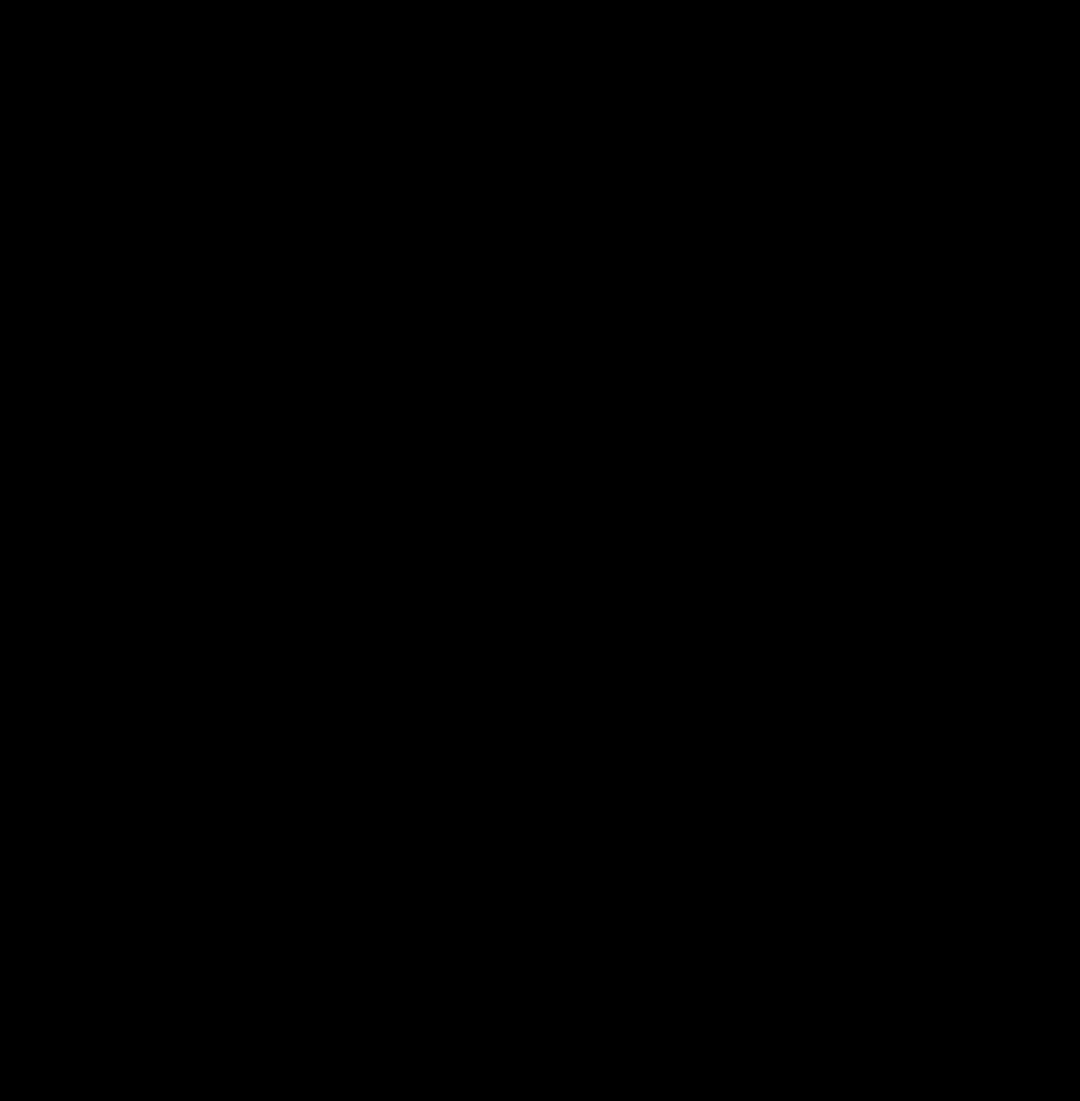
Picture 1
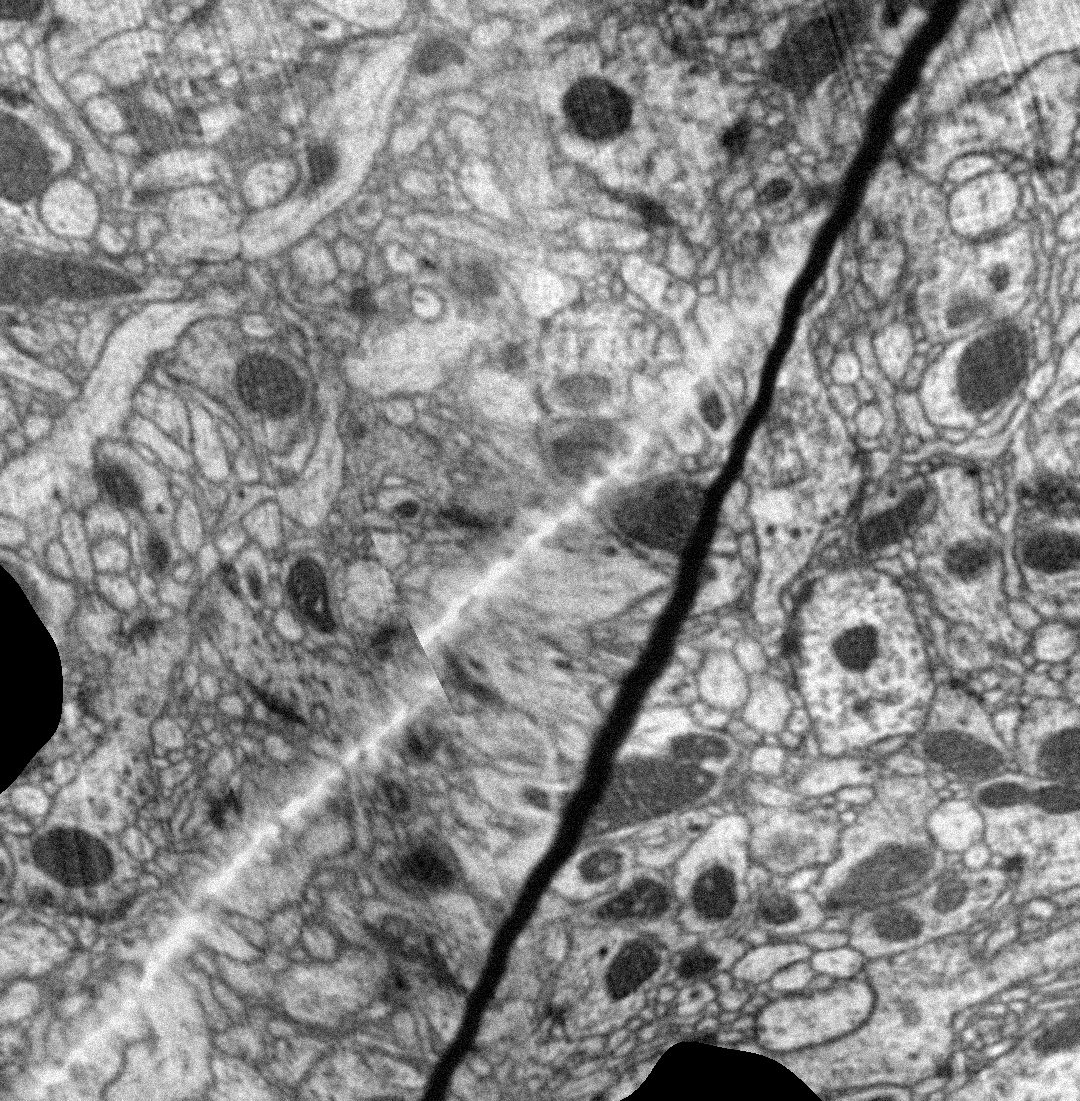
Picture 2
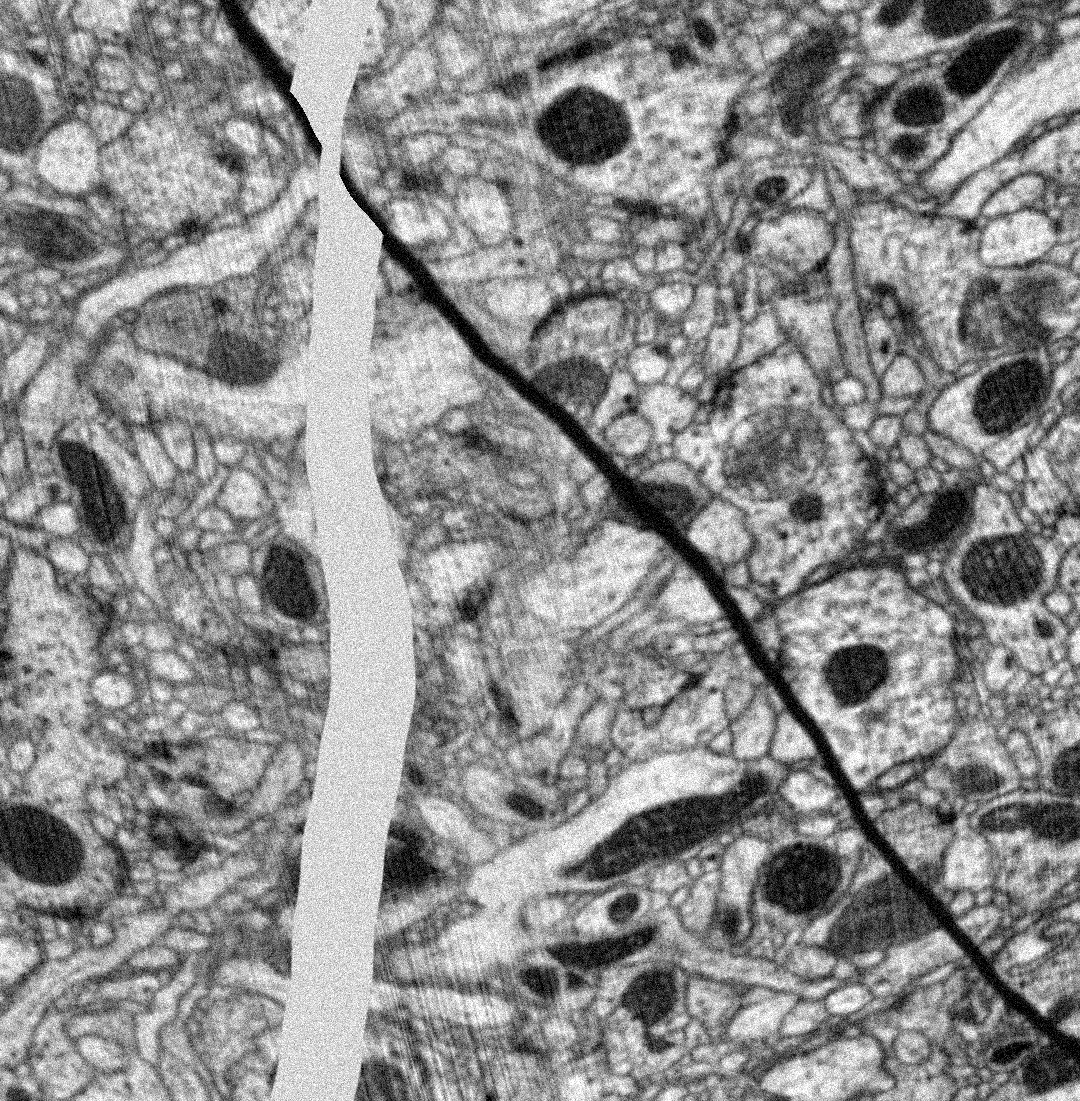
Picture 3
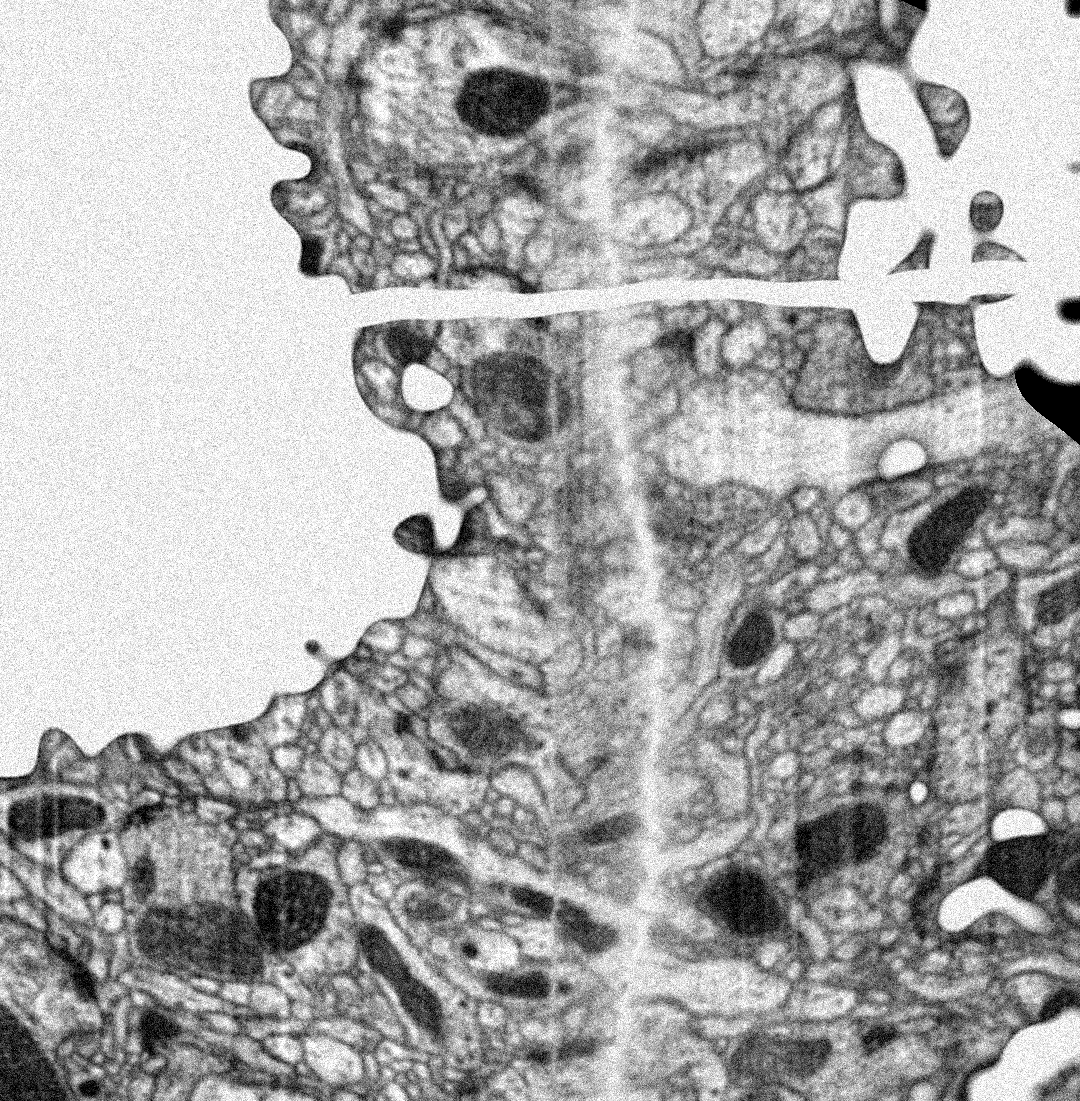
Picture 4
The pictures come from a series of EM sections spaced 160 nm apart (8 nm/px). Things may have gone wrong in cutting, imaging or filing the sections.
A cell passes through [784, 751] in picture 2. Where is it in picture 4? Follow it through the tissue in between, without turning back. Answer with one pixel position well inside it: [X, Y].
[292, 832]

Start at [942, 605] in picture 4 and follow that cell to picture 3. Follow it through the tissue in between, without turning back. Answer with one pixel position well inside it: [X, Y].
[67, 558]

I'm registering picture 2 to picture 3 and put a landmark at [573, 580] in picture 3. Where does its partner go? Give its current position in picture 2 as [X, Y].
[558, 575]

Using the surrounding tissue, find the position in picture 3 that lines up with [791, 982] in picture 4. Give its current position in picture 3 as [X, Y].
[265, 955]

